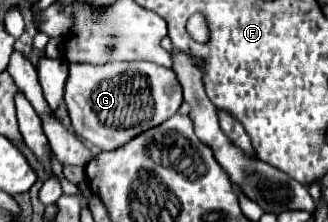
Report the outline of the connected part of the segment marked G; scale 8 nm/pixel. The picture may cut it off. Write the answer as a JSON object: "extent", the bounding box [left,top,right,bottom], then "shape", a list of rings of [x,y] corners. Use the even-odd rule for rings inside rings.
{"extent":[65,62,183,150],"shape":[[[73,62],[65,84],[65,104],[77,136],[101,150],[115,150],[135,134],[171,118],[183,104],[183,94],[175,72],[153,62],[107,62],[103,66]]]}

